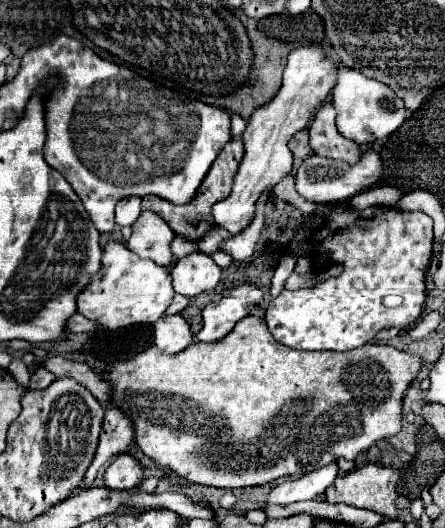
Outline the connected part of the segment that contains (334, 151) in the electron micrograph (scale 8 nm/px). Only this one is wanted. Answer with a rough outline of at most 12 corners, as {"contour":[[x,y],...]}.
{"contour":[[336,109],[316,111],[308,133],[316,155],[358,163],[360,143],[336,131]]}

